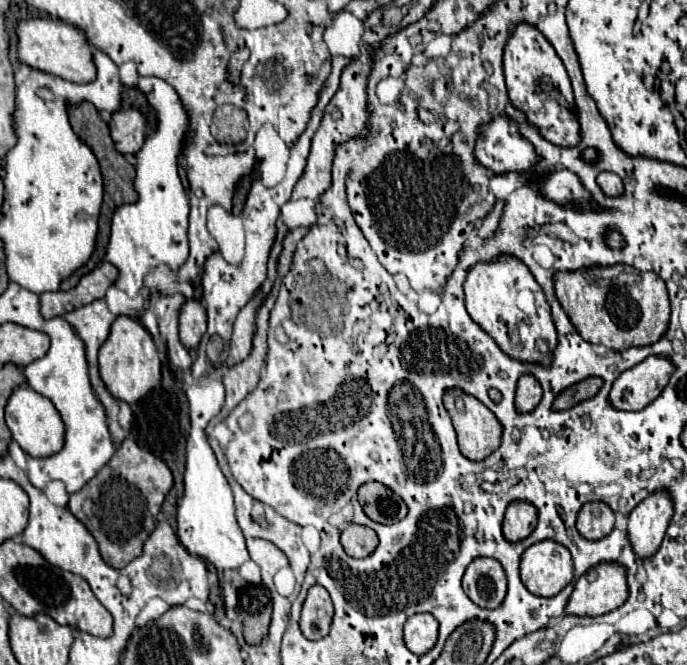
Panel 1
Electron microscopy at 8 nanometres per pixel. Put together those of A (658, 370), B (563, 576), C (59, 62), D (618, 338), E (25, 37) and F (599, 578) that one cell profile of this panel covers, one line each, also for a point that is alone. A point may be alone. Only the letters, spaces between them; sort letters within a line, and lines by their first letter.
A
B
C E
D
F

